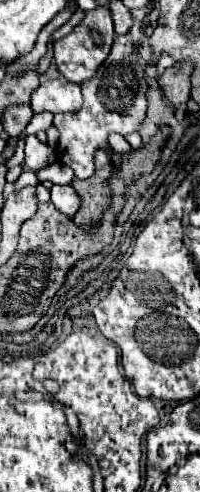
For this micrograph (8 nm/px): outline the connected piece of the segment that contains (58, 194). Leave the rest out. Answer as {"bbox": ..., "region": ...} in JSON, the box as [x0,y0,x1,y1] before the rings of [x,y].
{"bbox":[52,186,82,218],"region":[[[52,186],[52,204],[56,206],[58,212],[66,214],[68,218],[74,218],[82,202],[78,192],[72,186]]]}

